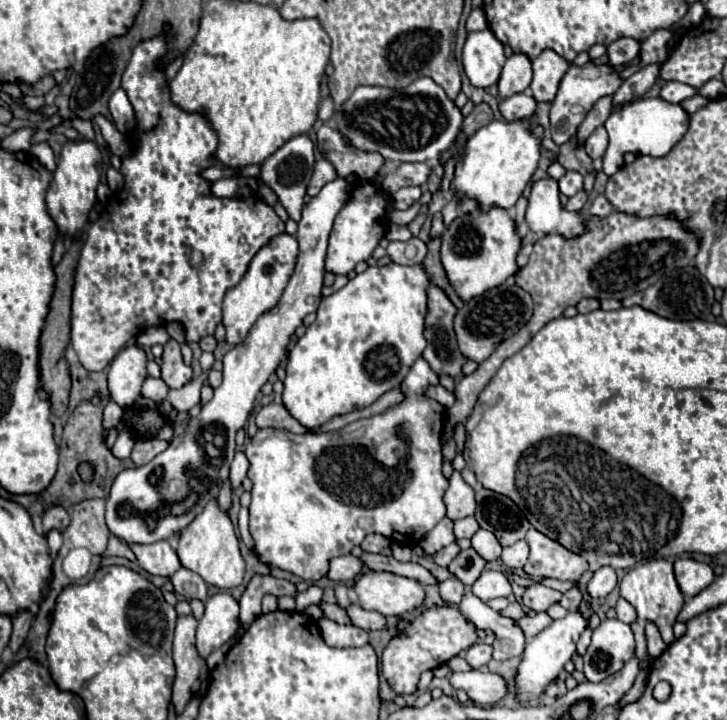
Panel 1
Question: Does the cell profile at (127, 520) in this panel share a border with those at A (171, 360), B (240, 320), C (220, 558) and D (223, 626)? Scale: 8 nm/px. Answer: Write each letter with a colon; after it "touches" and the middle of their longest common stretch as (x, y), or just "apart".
A: apart
B: touches (281, 295)
C: touches (197, 515)
D: apart

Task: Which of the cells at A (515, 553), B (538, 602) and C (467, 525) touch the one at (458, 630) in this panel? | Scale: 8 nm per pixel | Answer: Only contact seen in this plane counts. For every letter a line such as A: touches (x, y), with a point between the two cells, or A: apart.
A: apart
B: apart
C: apart

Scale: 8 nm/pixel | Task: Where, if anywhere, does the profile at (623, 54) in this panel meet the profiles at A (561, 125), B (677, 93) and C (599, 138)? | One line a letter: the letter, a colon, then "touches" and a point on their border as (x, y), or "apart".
A: touches (612, 64)
B: apart
C: apart

